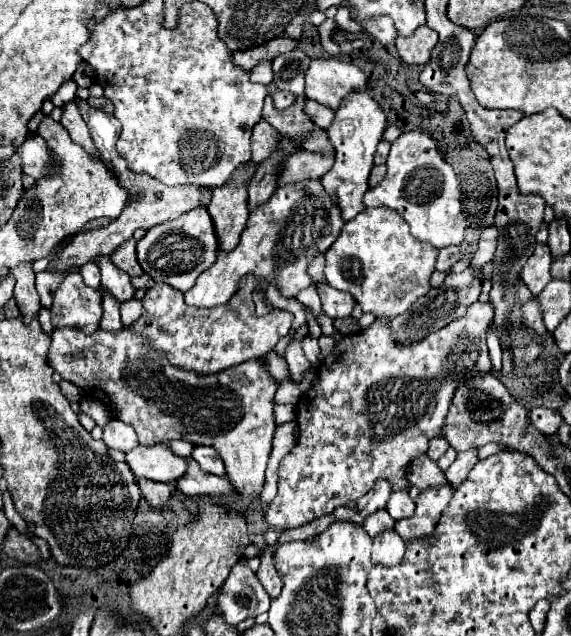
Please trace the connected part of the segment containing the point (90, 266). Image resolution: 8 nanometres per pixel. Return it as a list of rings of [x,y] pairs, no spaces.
[[[86,263],[80,267],[80,275],[84,277],[84,283],[92,289],[100,289],[100,269],[96,263]]]

